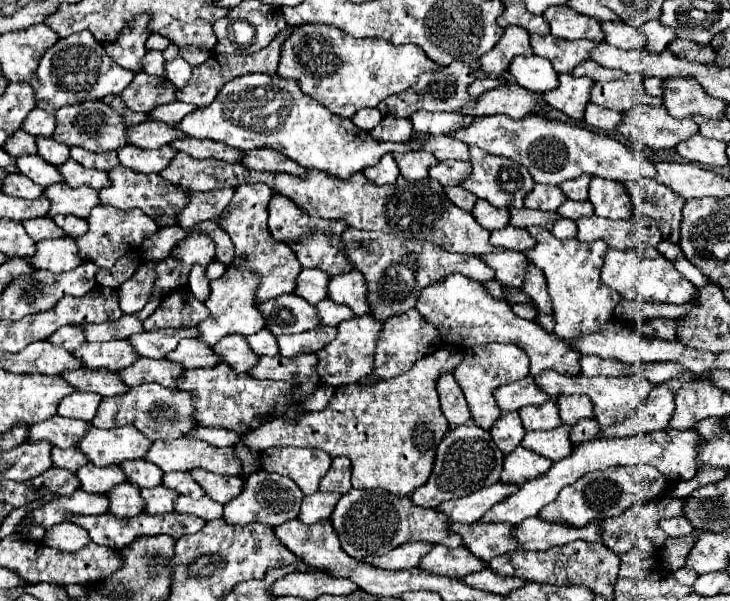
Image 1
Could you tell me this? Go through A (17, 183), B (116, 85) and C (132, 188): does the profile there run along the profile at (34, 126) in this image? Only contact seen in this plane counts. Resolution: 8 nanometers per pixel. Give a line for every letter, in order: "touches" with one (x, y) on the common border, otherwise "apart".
A: apart
B: touches (45, 109)
C: apart

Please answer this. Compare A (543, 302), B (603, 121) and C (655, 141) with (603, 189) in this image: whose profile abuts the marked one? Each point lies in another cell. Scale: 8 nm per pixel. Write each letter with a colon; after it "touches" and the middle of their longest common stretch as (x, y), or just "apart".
A: apart
B: apart
C: apart

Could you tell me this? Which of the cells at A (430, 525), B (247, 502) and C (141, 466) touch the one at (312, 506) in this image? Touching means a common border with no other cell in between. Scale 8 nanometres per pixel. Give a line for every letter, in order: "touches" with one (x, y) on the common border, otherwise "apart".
A: touches (335, 506)
B: touches (300, 505)
C: apart

